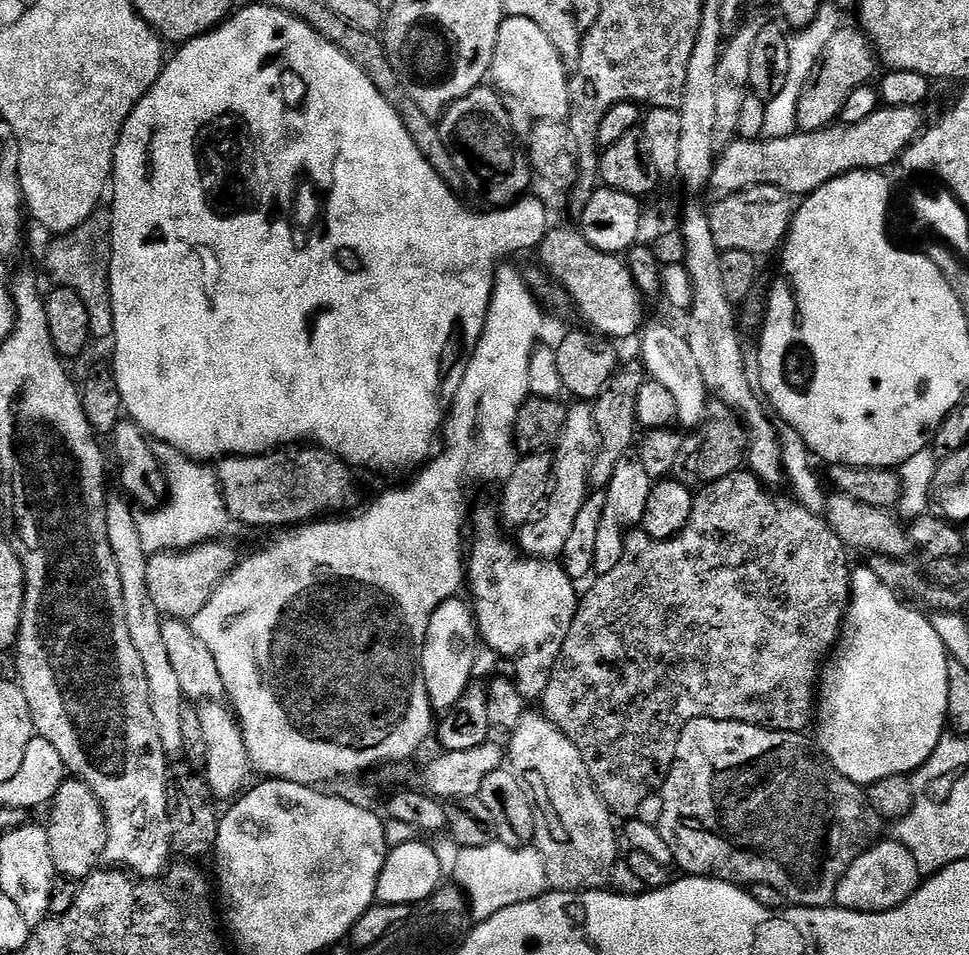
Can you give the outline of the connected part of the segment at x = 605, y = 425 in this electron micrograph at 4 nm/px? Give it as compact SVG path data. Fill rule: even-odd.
M643 363L617 367L615 374L608 380L608 385L601 390L592 404L592 421L596 424L598 447L592 457L588 470L588 482L593 489L607 489L610 478L614 478L614 466L629 455L628 447L633 447L638 436L636 423L636 403L638 390L642 390L646 379ZM633 439L633 440L632 440ZM600 444L600 449L599 448Z

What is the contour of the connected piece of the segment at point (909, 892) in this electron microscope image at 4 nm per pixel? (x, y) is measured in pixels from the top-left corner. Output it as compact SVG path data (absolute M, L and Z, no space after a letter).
M884 838L863 852L859 858L846 870L842 882L838 882L835 907L845 908L851 912L889 912L891 908L899 908L915 894L920 887L922 877L918 870L918 862L914 862L914 854L906 850L895 838Z

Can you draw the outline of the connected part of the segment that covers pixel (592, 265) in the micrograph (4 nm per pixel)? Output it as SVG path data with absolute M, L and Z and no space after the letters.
M556 226L549 227L547 234L542 238L538 255L540 255L539 267L567 292L574 308L576 304L577 310L584 315L584 320L588 323L585 325L591 326L599 335L616 342L621 342L620 340L626 339L627 336L635 337L641 331L640 315L644 312L646 300L633 282L625 261L619 255L590 246L590 242L586 242L584 235L575 227L556 228Z

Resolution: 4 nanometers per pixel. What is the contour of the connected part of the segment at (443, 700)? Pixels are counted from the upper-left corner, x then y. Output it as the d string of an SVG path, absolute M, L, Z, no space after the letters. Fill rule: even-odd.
M449 598L442 602L430 618L424 649L420 655L420 669L424 675L433 713L443 714L450 711L454 702L458 702L468 685L473 683L472 667L476 660L472 657L472 651L476 644L478 645L478 629L471 607L465 601L463 604L460 598Z

